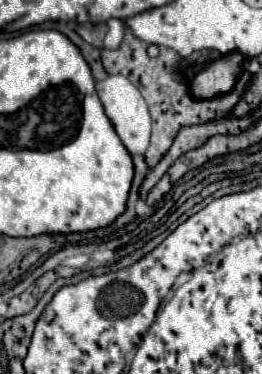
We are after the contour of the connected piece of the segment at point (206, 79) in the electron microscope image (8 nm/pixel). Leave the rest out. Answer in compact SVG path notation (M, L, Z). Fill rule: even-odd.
M228 54L222 56L210 66L202 68L200 72L194 74L190 80L190 92L194 98L212 98L218 94L226 94L232 90L236 78L240 76L244 56L240 54Z

